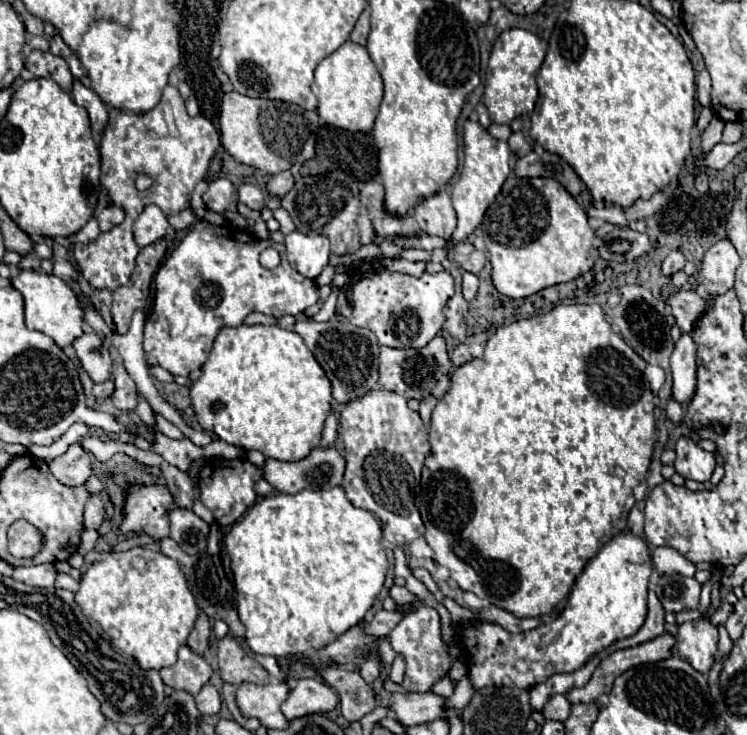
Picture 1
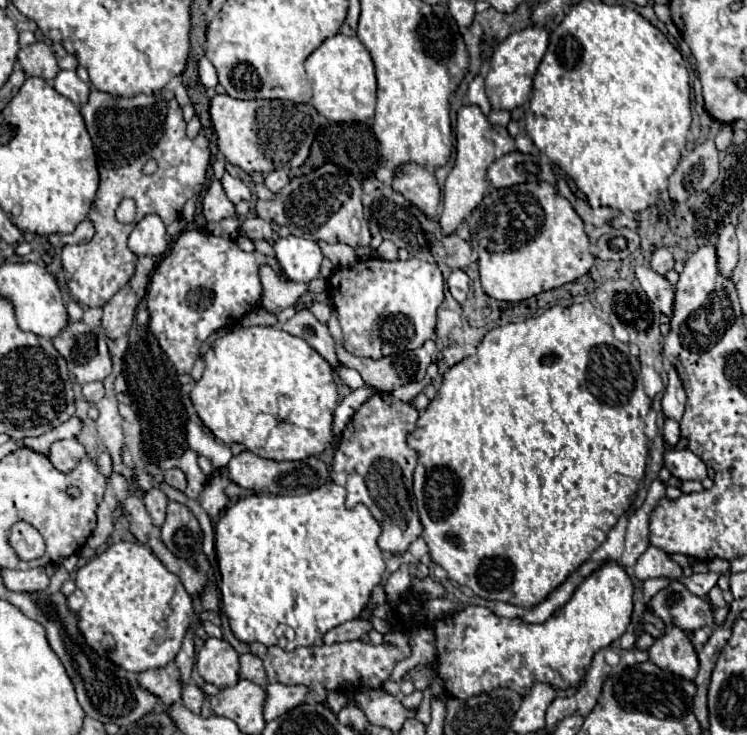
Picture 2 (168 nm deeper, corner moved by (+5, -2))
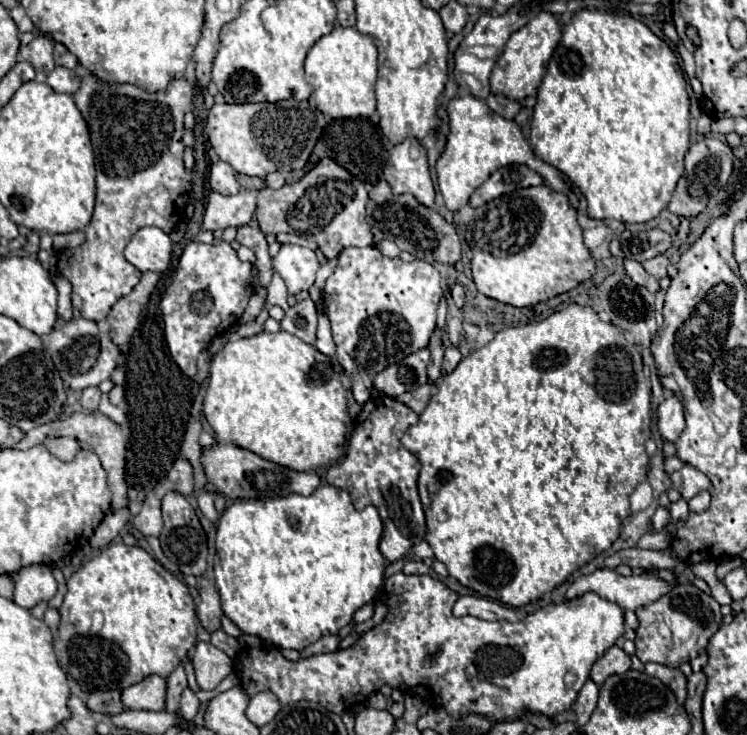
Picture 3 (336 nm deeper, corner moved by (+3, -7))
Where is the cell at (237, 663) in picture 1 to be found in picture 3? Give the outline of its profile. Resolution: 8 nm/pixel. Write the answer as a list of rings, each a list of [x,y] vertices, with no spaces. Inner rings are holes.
[[[199,642],[193,656],[193,668],[201,690],[215,690],[233,670],[233,660],[211,642]]]

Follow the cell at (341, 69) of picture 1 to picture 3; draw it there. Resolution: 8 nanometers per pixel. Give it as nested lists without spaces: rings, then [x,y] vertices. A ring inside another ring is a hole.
[[[337,26],[309,50],[305,60],[305,78],[313,86],[315,106],[319,112],[341,118],[371,118],[375,114],[375,80],[377,48],[373,40],[355,28]]]

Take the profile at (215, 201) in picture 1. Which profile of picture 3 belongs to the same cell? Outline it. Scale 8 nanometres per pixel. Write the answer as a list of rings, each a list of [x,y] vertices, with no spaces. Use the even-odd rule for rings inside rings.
[[[241,190],[235,196],[223,196],[219,192],[211,192],[207,198],[207,210],[203,218],[205,230],[225,230],[227,226],[245,226],[251,222],[255,212],[255,192]]]

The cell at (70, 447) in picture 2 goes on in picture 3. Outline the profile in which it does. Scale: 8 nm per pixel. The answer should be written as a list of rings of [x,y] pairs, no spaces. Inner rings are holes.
[[[45,438],[45,446],[49,452],[53,452],[53,456],[57,456],[63,462],[71,462],[75,458],[75,454],[81,450],[79,442],[75,438]]]

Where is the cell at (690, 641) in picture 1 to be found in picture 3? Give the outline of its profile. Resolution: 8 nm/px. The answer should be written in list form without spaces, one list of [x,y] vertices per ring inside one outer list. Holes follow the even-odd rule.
[[[647,662],[645,664],[645,672],[649,676],[659,678],[663,684],[667,684],[675,692],[675,696],[677,696],[677,700],[681,704],[685,702],[685,696],[687,696],[687,676],[679,668],[665,668],[665,664]]]

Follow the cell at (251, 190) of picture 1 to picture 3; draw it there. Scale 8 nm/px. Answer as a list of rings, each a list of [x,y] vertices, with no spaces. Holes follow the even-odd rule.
[[[217,162],[211,166],[209,184],[215,192],[225,194],[225,196],[239,192],[239,182],[235,180],[235,170],[227,162]]]

